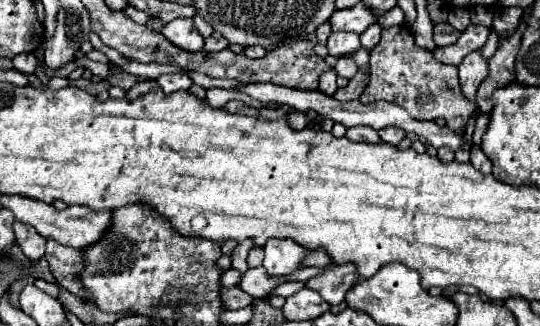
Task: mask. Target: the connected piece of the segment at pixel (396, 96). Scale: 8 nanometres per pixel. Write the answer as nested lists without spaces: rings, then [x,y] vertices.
[[[405,25],[383,29],[381,41],[371,51],[369,67],[371,67],[371,77],[361,95],[361,103],[385,99],[401,105],[413,119],[419,121],[433,121],[437,117],[443,117],[453,131],[465,129],[469,125],[475,105],[463,95],[459,87],[457,67],[439,63],[431,55],[431,51],[421,49],[413,41],[413,35]]]

